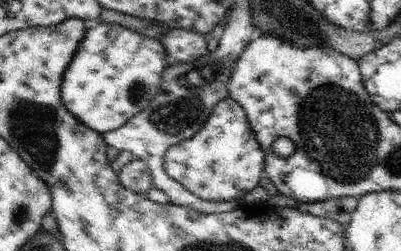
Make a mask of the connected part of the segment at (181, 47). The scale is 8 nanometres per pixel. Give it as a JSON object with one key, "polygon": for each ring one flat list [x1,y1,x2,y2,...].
{"polygon":[[170,29,157,40,161,41,171,62,193,62,209,52,204,36,192,30]]}

